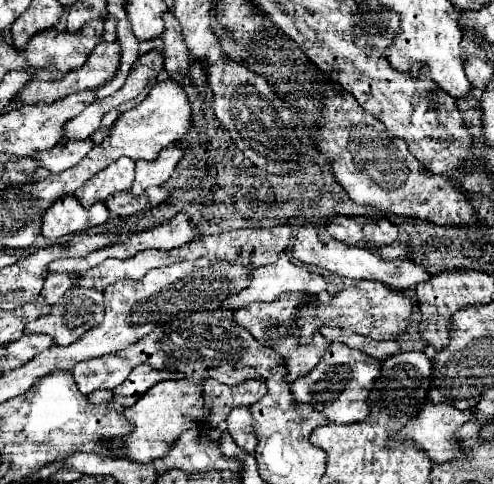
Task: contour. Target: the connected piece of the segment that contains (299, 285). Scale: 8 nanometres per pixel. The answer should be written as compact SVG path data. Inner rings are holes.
M281 253L275 265L255 269L251 273L251 285L241 293L227 297L221 307L235 310L255 301L275 301L287 291L317 295L325 289L327 281L321 275L309 271L307 267L295 265L291 259L287 259L287 253Z

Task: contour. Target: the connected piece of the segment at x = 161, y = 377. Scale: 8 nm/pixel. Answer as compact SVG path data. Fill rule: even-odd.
M139 365L129 373L129 379L125 379L121 385L113 389L113 401L119 407L131 407L151 385L165 381L165 379L181 379L181 373L171 371L155 371L149 365Z

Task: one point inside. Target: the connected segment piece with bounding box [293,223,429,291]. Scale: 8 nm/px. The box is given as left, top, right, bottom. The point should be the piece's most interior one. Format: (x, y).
(351, 262)

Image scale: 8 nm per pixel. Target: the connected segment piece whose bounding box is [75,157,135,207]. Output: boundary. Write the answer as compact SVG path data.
M117 159L105 171L93 175L85 187L75 191L75 197L83 207L91 207L91 203L105 201L111 193L129 191L135 179L135 161L131 159Z

